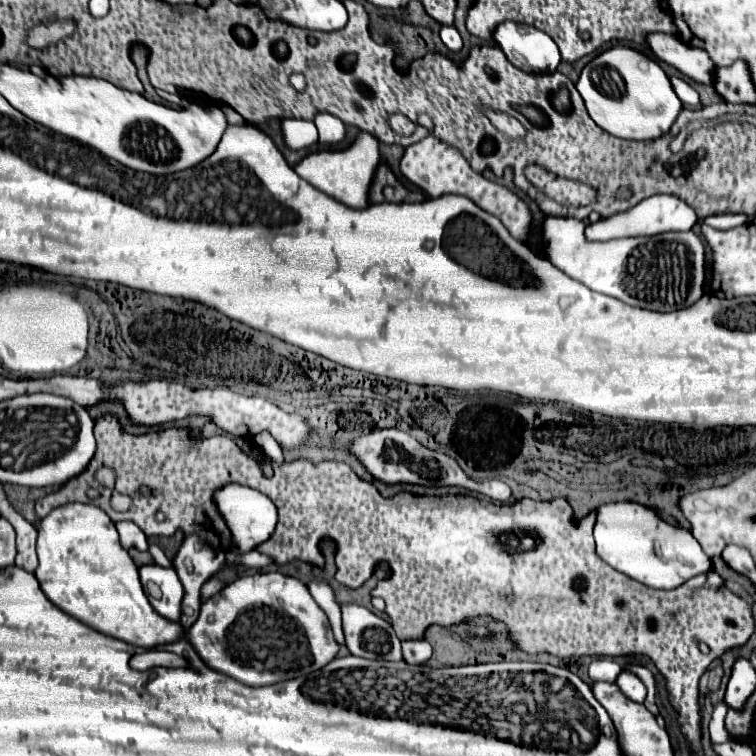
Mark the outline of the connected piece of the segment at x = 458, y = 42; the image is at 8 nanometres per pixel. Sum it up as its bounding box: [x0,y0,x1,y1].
[440,27,462,53]

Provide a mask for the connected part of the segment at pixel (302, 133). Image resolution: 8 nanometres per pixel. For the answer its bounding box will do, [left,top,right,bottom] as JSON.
[282,119,318,149]

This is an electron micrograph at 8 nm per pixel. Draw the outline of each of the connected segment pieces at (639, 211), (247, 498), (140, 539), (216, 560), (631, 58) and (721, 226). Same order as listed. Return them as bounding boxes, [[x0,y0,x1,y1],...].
[[586,195,698,241],[214,483,278,553],[116,521,148,551],[172,533,226,631],[576,47,684,139],[706,213,738,231]]

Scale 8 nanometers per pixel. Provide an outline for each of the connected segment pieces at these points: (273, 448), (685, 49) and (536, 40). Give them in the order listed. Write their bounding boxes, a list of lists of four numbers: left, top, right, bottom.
[[254,431,283,465],[648,33,714,85],[494,21,560,73]]

